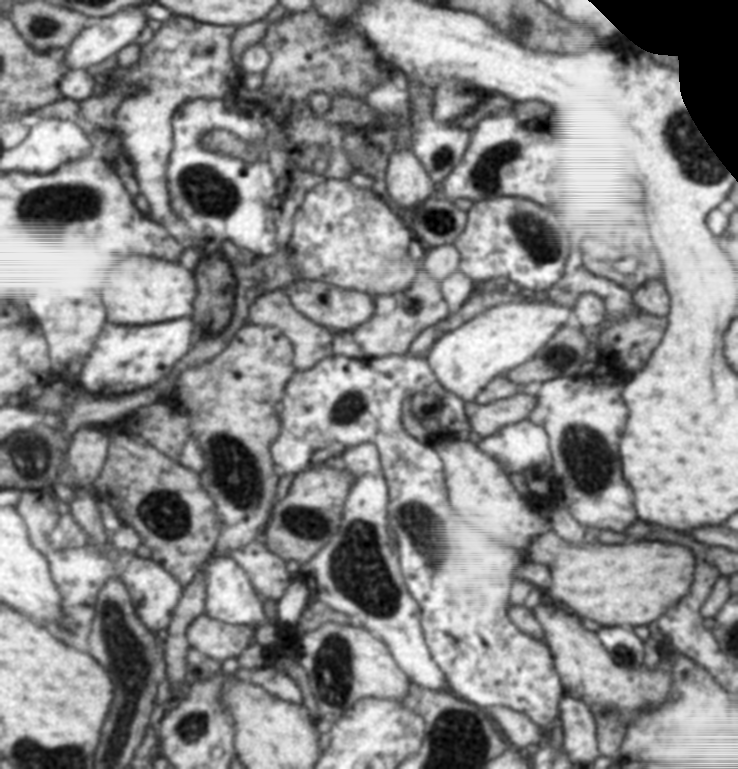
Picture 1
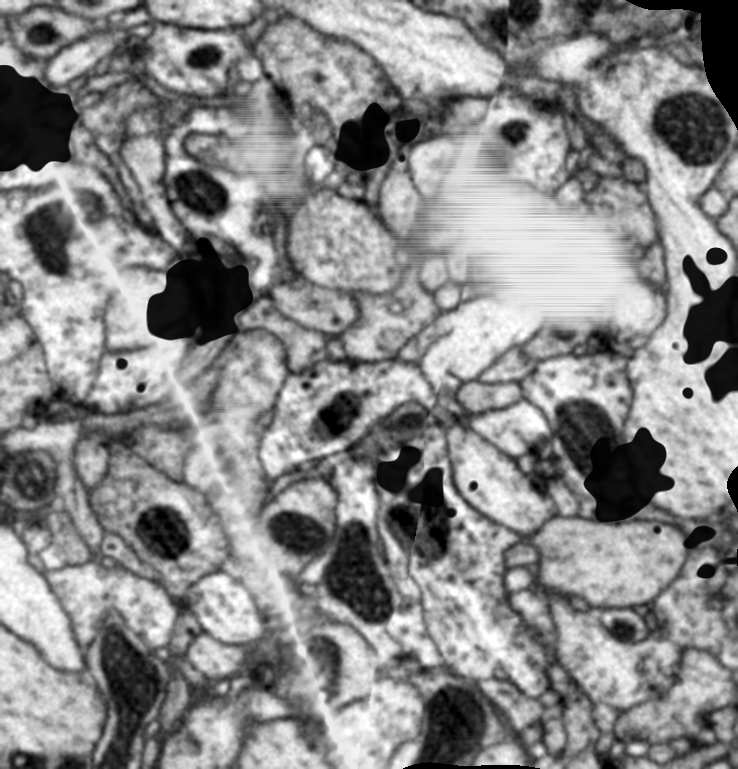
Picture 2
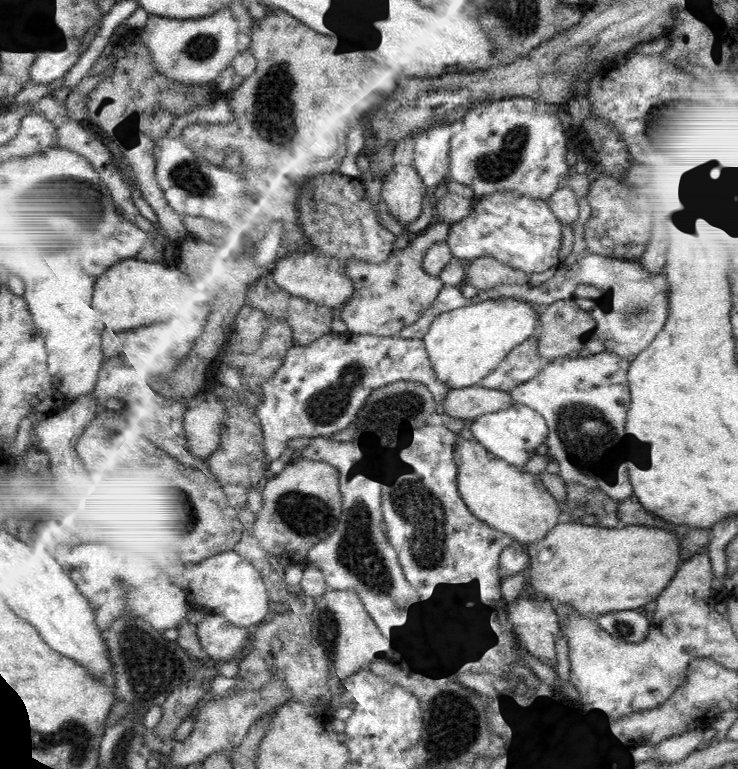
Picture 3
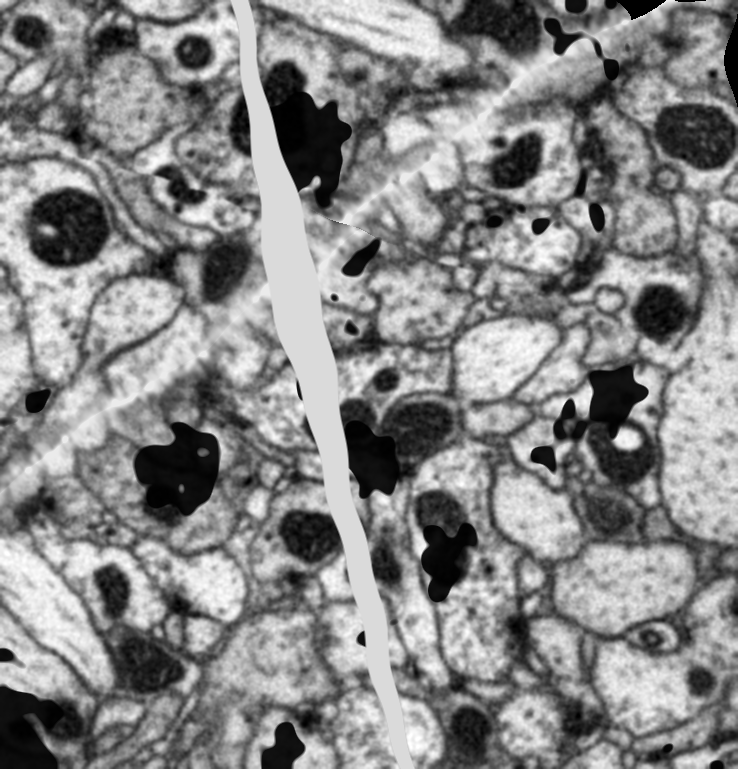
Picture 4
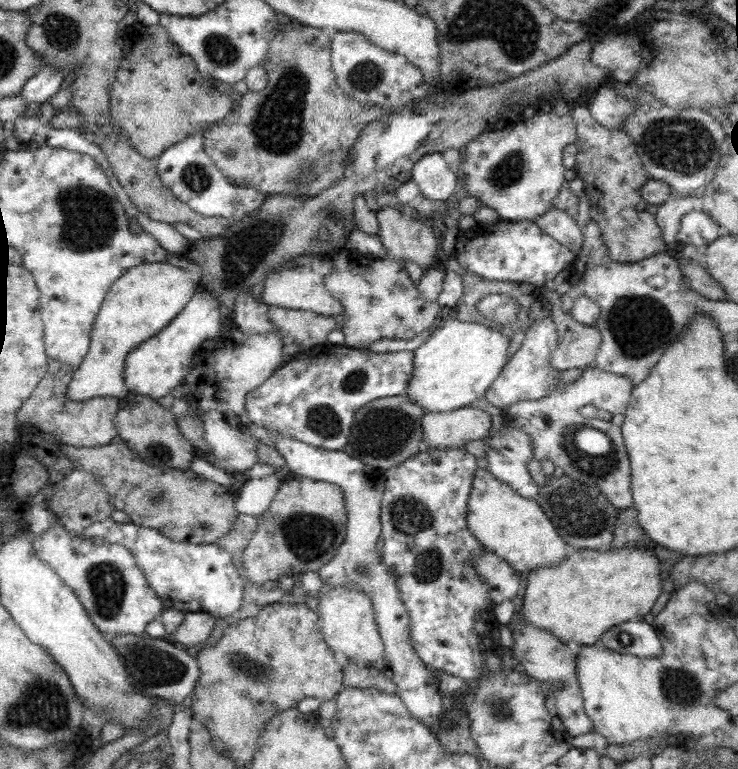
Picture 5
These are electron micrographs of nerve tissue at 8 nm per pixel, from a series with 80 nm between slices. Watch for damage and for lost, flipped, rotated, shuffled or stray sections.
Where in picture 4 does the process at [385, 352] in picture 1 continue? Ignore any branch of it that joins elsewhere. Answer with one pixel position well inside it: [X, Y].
[419, 302]

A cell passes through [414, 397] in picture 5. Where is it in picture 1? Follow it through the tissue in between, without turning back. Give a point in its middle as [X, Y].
[495, 342]

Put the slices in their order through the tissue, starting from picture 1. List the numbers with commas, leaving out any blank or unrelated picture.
1, 2, 3, 4, 5

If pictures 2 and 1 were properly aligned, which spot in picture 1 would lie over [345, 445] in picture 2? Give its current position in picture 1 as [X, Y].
[351, 438]

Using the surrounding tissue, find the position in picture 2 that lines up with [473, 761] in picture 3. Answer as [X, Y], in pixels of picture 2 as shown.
[474, 757]

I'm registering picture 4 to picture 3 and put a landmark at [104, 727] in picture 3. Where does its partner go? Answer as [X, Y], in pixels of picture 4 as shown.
[98, 725]

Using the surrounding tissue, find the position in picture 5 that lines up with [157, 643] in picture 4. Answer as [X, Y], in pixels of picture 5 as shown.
[155, 641]

